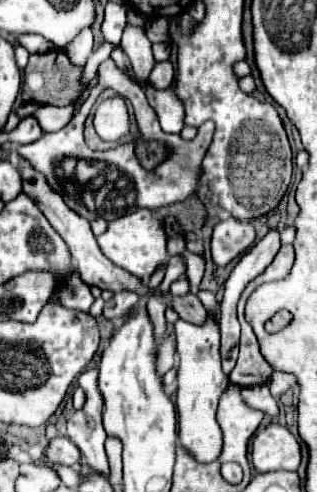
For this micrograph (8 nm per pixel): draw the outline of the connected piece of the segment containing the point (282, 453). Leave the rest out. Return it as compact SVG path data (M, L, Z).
M269 423L253 435L251 461L257 471L295 471L301 461L299 443L285 427Z

